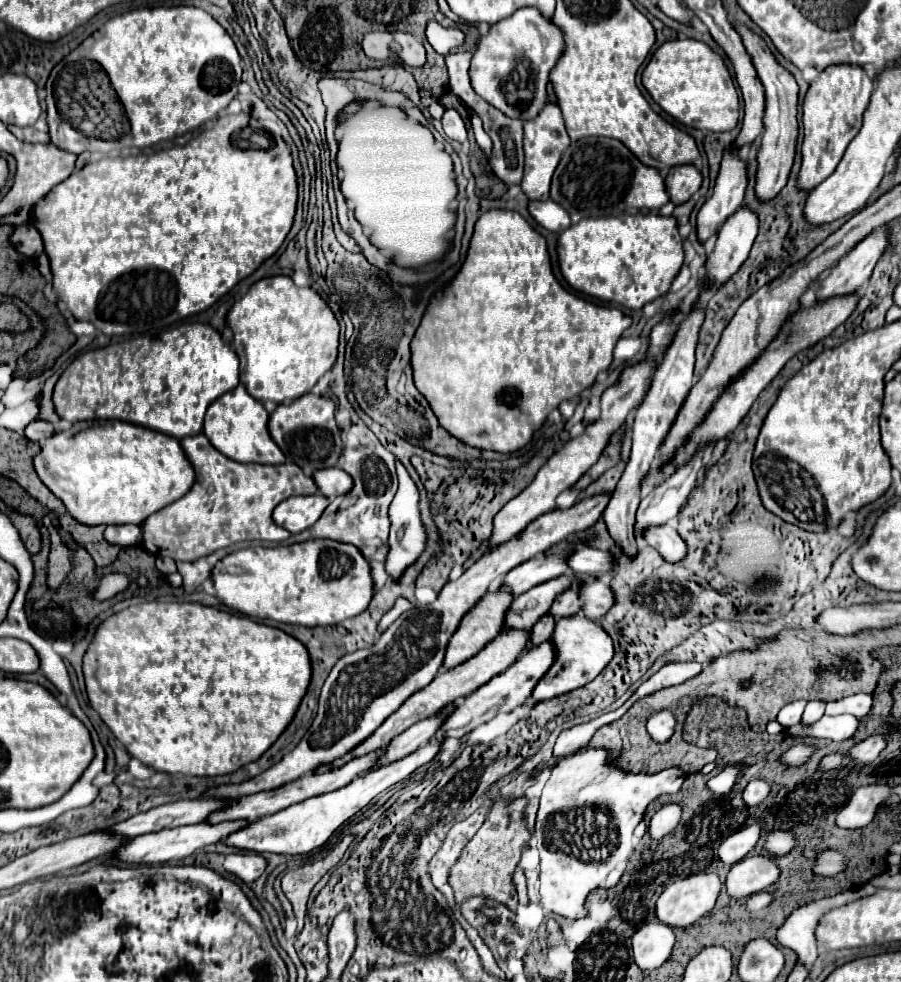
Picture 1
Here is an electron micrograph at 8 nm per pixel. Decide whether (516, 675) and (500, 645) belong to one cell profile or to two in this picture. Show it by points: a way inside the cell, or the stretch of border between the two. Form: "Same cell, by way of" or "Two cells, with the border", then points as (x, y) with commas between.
Two cells, with the border (478, 688), (483, 687), (483, 684), (487, 684), (489, 680), (498, 676), (501, 672), (506, 672), (507, 668), (510, 668), (531, 644)

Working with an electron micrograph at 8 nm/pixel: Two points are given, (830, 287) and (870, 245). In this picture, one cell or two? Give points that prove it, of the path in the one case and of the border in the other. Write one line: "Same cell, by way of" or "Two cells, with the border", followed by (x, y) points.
Same cell, by way of (849, 267)

